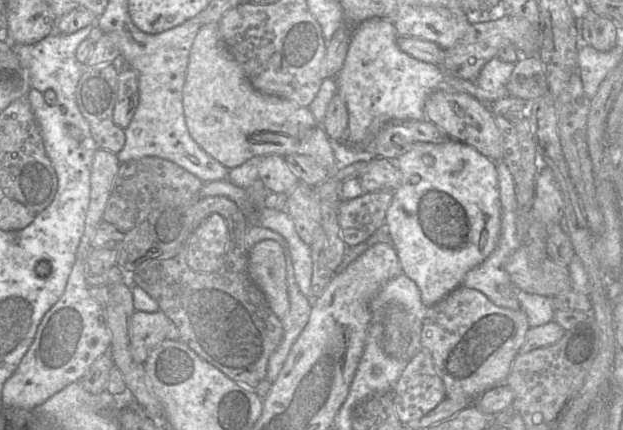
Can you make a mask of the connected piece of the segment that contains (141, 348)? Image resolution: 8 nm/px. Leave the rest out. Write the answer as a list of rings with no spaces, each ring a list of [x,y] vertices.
[[[162,310],[134,312],[131,320],[131,349],[136,362],[144,364],[149,353],[167,337],[169,318]]]

